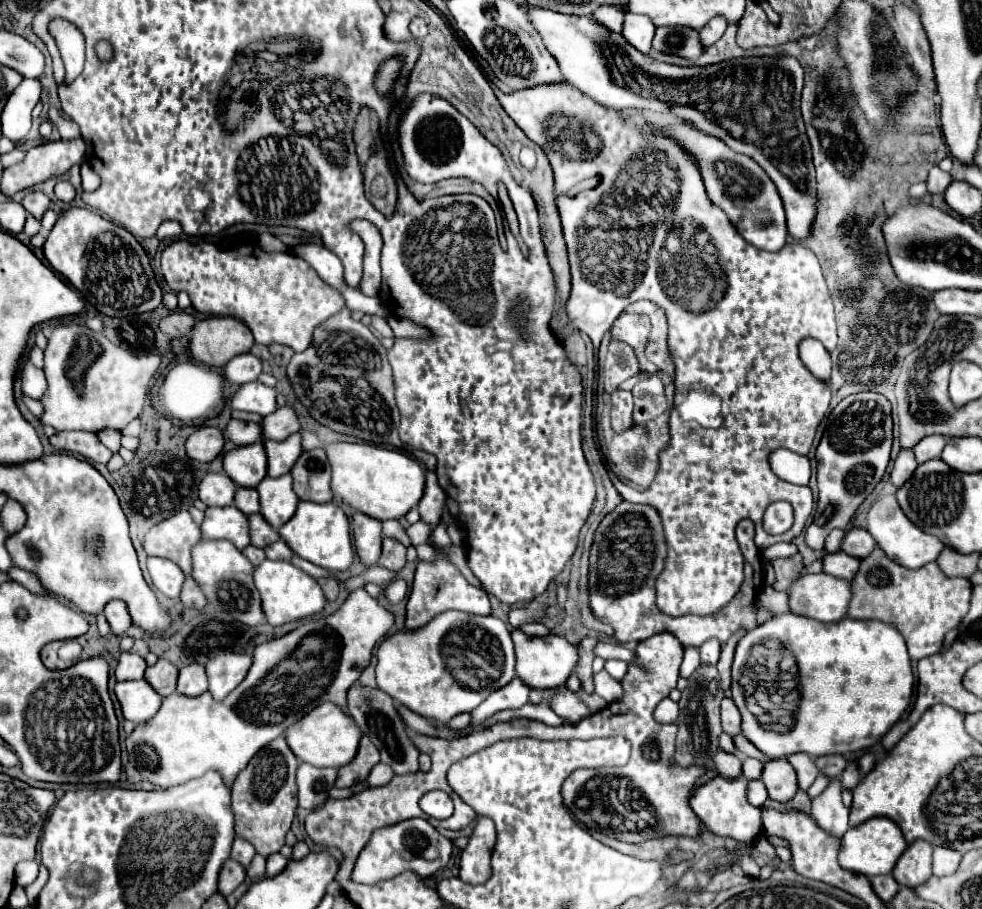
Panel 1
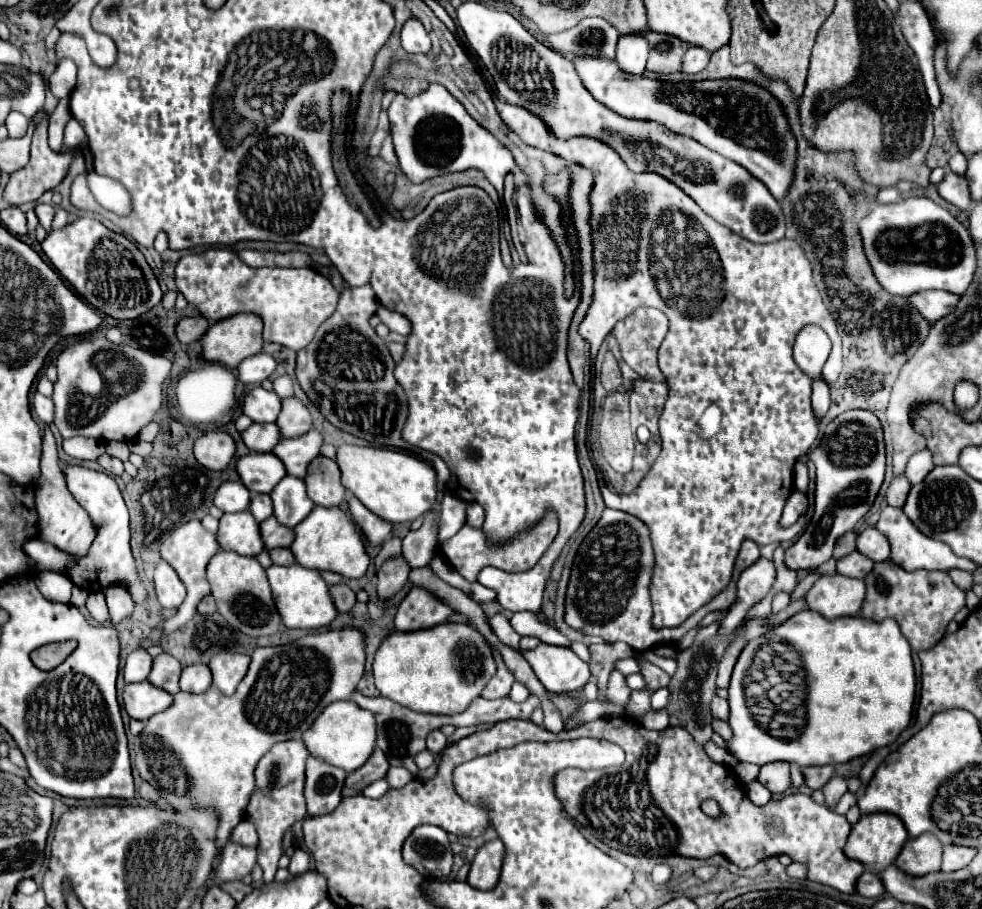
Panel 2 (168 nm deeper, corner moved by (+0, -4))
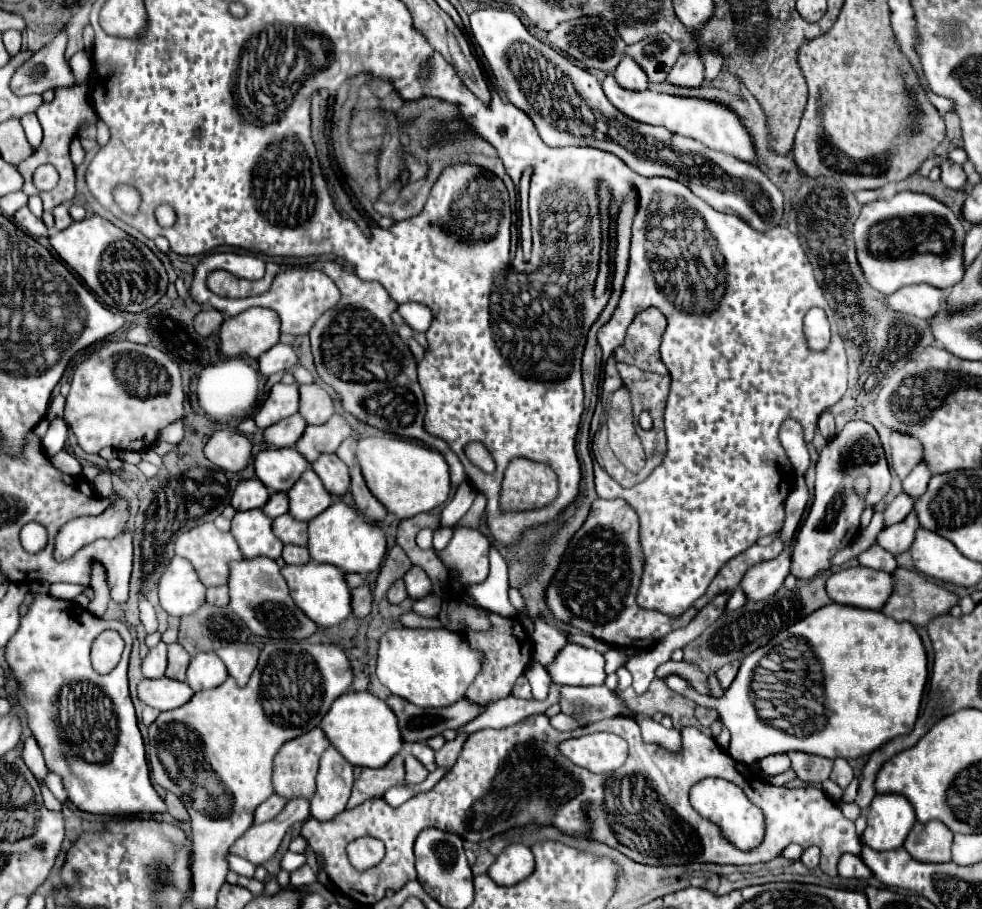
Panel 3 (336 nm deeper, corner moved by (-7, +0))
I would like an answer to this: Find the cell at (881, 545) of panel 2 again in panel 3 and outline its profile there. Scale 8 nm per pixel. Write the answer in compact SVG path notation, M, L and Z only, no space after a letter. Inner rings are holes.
M914 511L908 513L908 517L888 529L882 529L878 535L878 545L882 545L884 549L888 549L894 555L900 555L904 551L910 549L910 545L914 543L916 537L916 529L920 527L920 521L916 517Z

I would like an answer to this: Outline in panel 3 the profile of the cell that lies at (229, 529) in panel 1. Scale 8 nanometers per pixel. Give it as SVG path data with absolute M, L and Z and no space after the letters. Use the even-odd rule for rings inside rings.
M262 509L238 511L232 519L232 535L236 537L246 559L278 559L282 555L284 543L272 533L272 519L266 517Z

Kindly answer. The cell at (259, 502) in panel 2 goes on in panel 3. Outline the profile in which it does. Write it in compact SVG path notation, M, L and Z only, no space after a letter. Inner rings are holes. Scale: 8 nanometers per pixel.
M272 493L268 503L264 505L264 513L270 519L276 519L278 515L288 513L288 497L286 497L286 493Z

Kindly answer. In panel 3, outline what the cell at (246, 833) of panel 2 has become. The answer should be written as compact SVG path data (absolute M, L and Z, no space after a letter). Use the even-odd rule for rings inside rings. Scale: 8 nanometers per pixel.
M272 795L268 801L264 801L258 809L256 809L256 815L254 815L254 823L264 823L264 821L270 821L272 817L276 817L286 805L286 799L282 795Z

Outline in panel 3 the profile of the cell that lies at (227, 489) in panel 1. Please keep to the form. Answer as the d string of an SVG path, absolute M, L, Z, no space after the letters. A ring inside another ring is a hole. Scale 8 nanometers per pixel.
M248 479L242 481L234 495L232 495L232 507L236 511L248 511L248 509L256 509L256 507L264 507L268 501L270 493L268 489L262 485L262 481L258 479Z

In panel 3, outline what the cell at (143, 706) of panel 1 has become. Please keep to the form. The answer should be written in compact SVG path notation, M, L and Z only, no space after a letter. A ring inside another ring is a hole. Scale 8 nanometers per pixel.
M160 677L160 679L144 679L138 685L138 697L144 705L156 707L160 711L170 711L176 707L182 707L194 691L184 681Z

